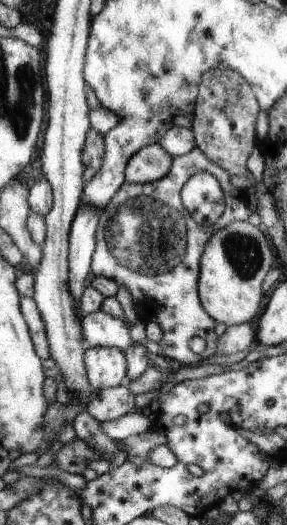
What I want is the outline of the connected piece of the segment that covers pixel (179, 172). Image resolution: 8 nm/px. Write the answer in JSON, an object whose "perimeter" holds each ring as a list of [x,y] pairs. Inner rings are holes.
{"perimeter":[[[196,147],[191,151],[188,151],[186,154],[177,156],[172,158],[172,169],[161,180],[154,181],[153,183],[146,184],[136,184],[133,182],[125,181],[125,183],[121,184],[121,187],[116,191],[115,195],[111,200],[108,201],[108,204],[104,207],[104,211],[101,212],[99,227],[96,229],[96,251],[93,252],[92,255],[92,271],[91,274],[97,280],[106,278],[113,281],[113,287],[120,288],[121,285],[129,289],[132,295],[132,301],[134,303],[135,311],[138,315],[138,319],[143,323],[147,322],[157,322],[159,327],[163,330],[163,337],[161,341],[159,341],[160,345],[160,354],[159,359],[163,359],[163,363],[173,363],[177,366],[197,366],[202,365],[201,362],[208,357],[213,356],[216,353],[216,341],[217,341],[217,333],[215,333],[215,320],[205,311],[203,303],[200,301],[199,296],[199,273],[200,273],[200,257],[204,255],[204,249],[210,240],[210,237],[214,235],[214,233],[225,227],[228,223],[232,221],[245,221],[247,219],[251,219],[255,217],[254,214],[254,201],[253,195],[250,190],[240,191],[233,184],[231,179],[229,179],[230,175],[225,171],[222,167],[219,167],[214,161],[211,161],[204,153]],[[197,172],[209,172],[213,174],[217,181],[220,181],[221,187],[224,190],[224,197],[226,207],[224,208],[224,213],[219,217],[219,219],[215,220],[211,225],[202,226],[199,225],[192,217],[192,215],[188,212],[188,207],[184,202],[184,185],[188,183],[188,180],[195,175]],[[193,337],[202,337],[205,340],[206,347],[202,353],[194,353],[189,346],[189,342]]]}

